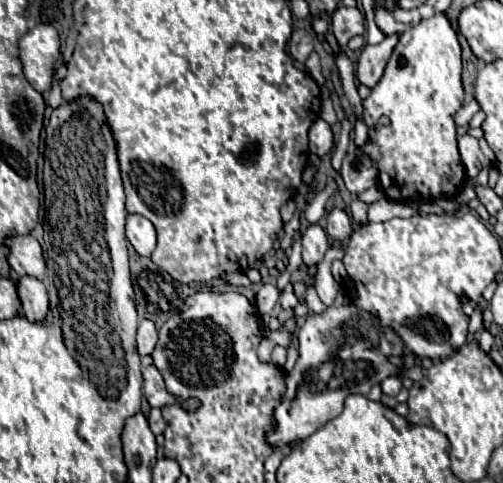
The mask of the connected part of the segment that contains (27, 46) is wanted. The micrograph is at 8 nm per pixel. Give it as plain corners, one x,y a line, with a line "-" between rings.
38,24
18,40
18,56
24,76
38,92
44,92
52,86
54,66
60,56
58,46
58,32
50,24

